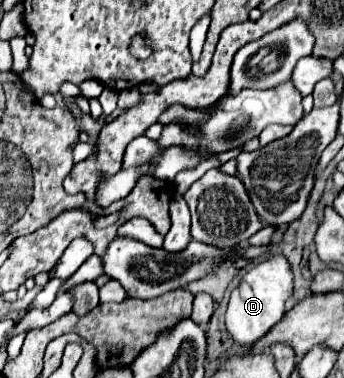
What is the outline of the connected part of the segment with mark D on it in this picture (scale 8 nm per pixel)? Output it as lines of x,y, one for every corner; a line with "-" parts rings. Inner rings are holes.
275,255
251,271
241,279
239,287
231,293
231,301
227,307
227,331
239,345
253,345
261,339
285,313
285,303
293,293
293,273
289,261
283,255

